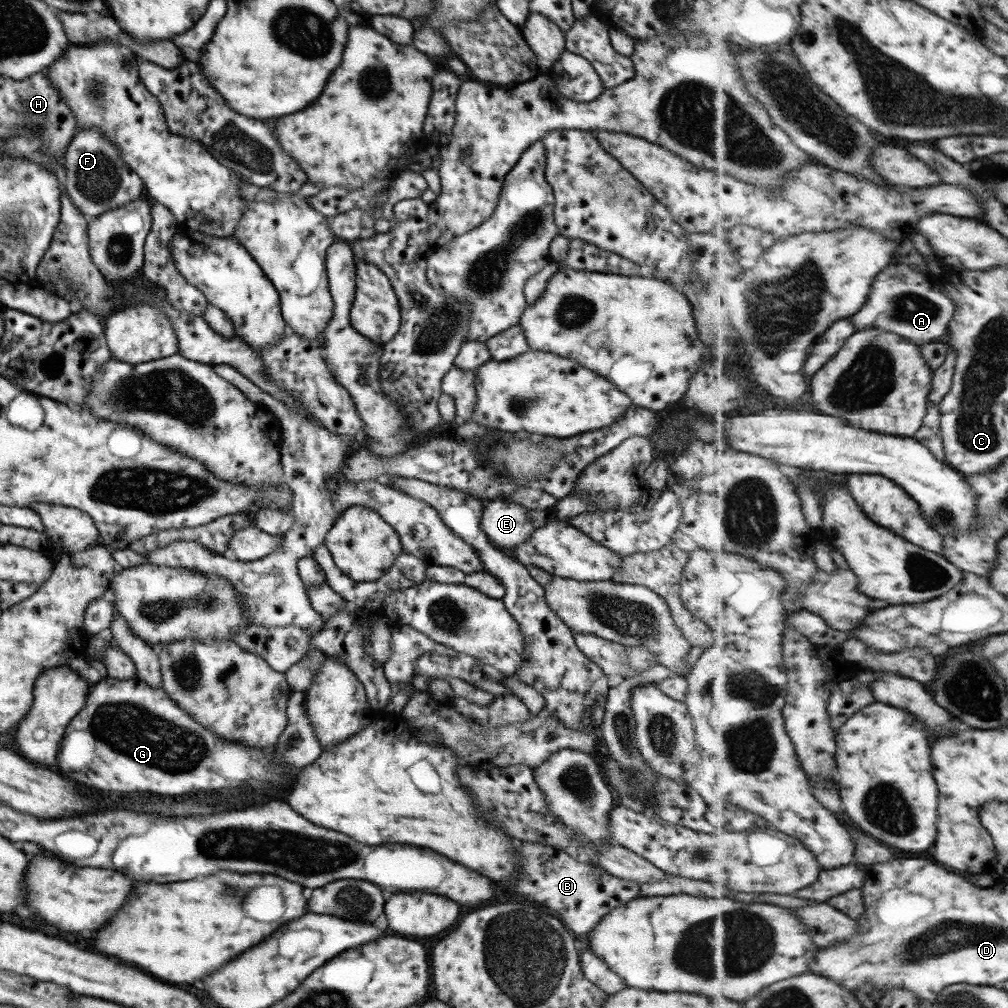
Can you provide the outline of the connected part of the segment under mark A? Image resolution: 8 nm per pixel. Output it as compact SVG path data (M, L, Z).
M891 263L878 274L871 291L870 300L858 314L854 315L857 331L877 328L903 336L919 346L943 340L950 333L957 308L949 296L943 294L939 285L933 286L929 273L903 272L903 266Z

